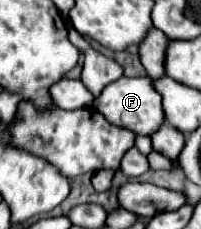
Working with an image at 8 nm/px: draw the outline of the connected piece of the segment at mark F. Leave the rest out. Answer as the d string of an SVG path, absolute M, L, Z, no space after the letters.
M122 76L120 80L116 80L114 84L102 90L102 94L94 100L94 108L98 108L98 112L102 112L106 120L110 120L112 124L130 128L132 132L144 136L152 136L166 120L162 112L162 96L158 96L158 90L154 88L150 76L142 76L142 78Z

